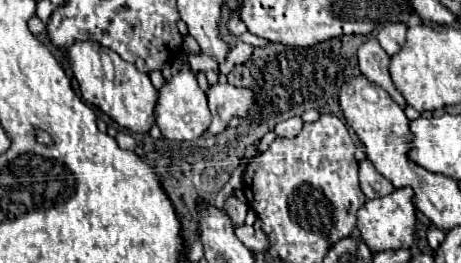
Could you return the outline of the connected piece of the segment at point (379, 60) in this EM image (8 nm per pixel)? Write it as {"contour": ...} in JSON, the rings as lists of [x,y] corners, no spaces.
{"contour":[[[369,39],[359,47],[359,69],[371,83],[385,89],[401,109],[407,107],[403,95],[395,89],[389,77],[389,55],[381,49],[377,39]]]}

